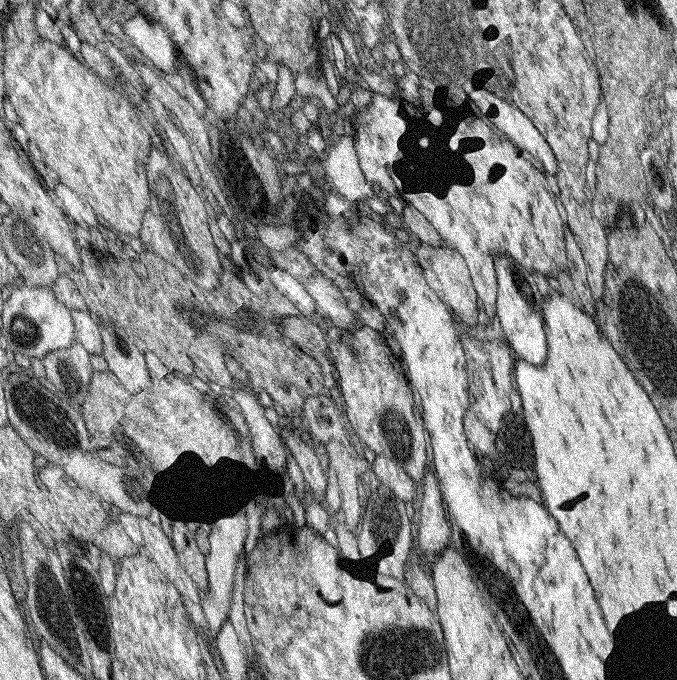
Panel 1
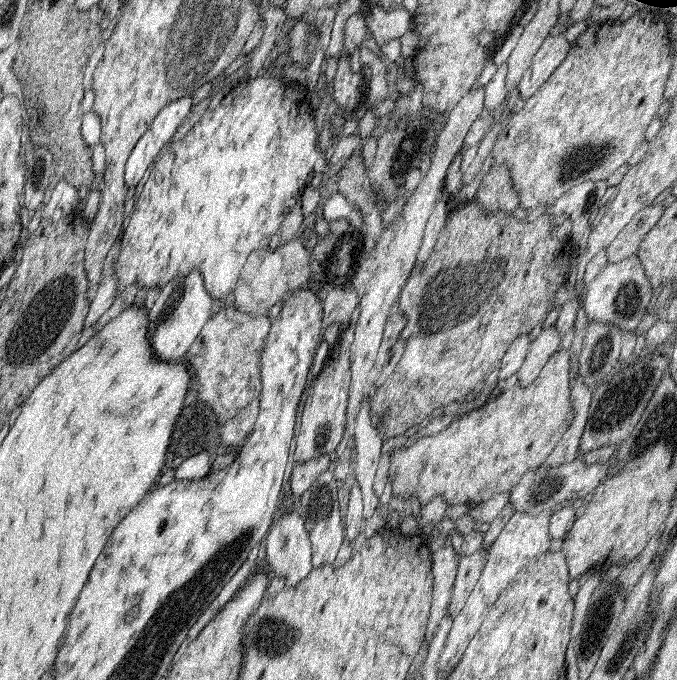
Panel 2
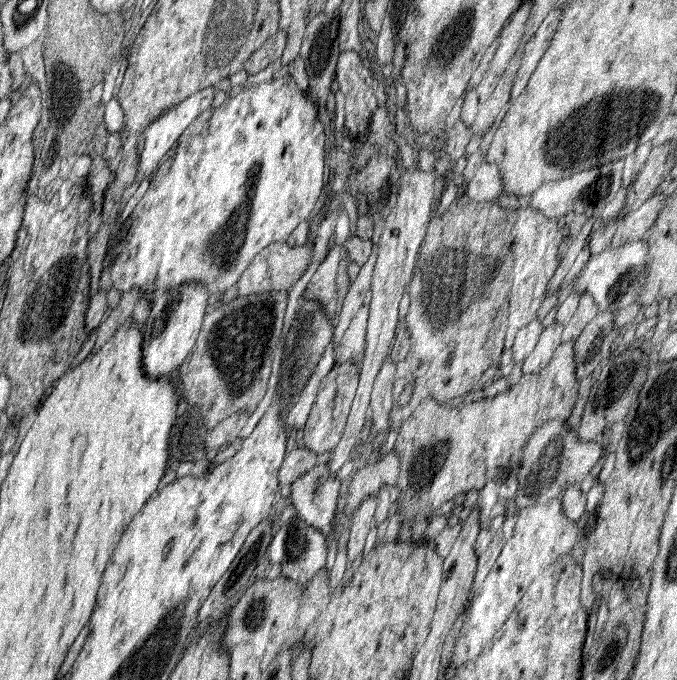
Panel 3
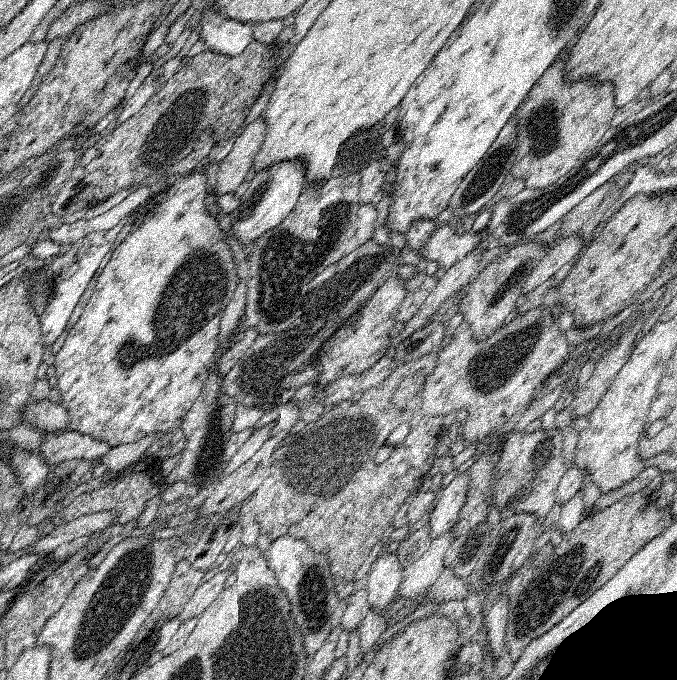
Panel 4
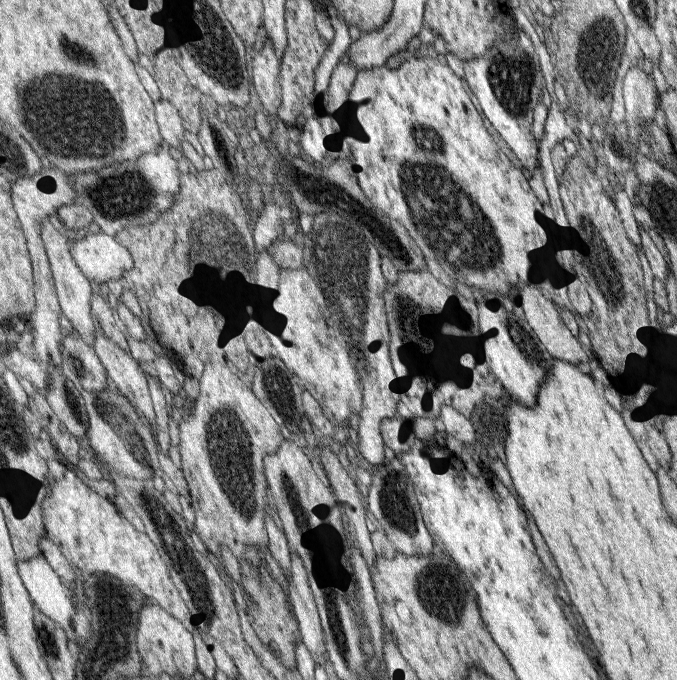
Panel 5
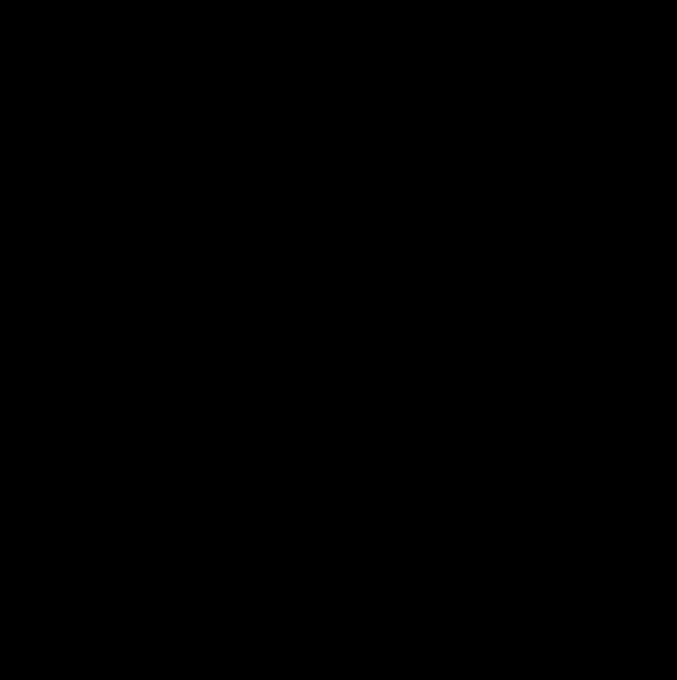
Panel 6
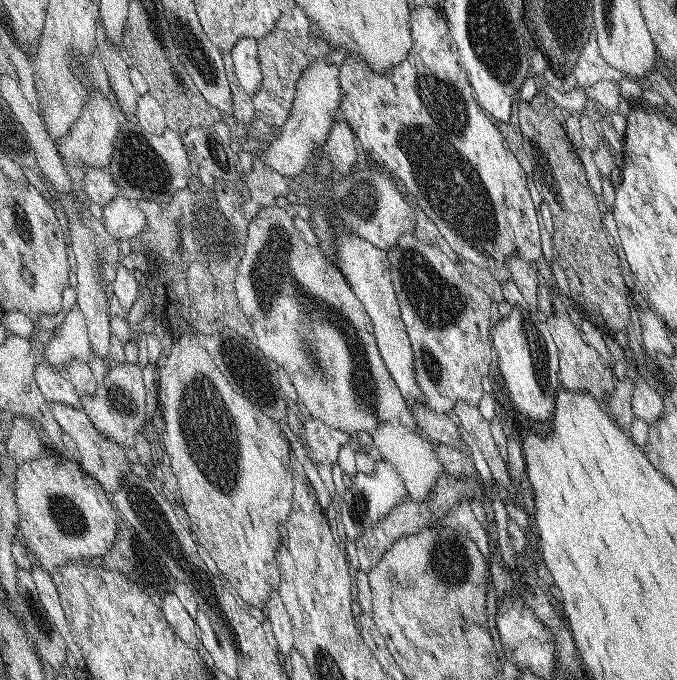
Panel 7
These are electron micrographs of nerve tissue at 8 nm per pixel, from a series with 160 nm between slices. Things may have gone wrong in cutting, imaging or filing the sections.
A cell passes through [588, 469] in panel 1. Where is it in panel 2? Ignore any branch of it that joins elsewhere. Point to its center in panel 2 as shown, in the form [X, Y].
[77, 443]

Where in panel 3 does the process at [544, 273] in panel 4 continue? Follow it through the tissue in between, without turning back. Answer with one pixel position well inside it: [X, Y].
[363, 520]

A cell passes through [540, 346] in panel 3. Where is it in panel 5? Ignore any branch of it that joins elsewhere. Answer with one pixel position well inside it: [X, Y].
[125, 374]

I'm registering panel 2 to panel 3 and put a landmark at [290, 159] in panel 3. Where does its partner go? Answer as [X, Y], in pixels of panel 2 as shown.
[280, 151]

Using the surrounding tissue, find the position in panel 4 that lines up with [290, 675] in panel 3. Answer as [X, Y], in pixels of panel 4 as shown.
[629, 144]

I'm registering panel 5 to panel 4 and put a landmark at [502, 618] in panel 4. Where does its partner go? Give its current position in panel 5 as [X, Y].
[5, 366]

